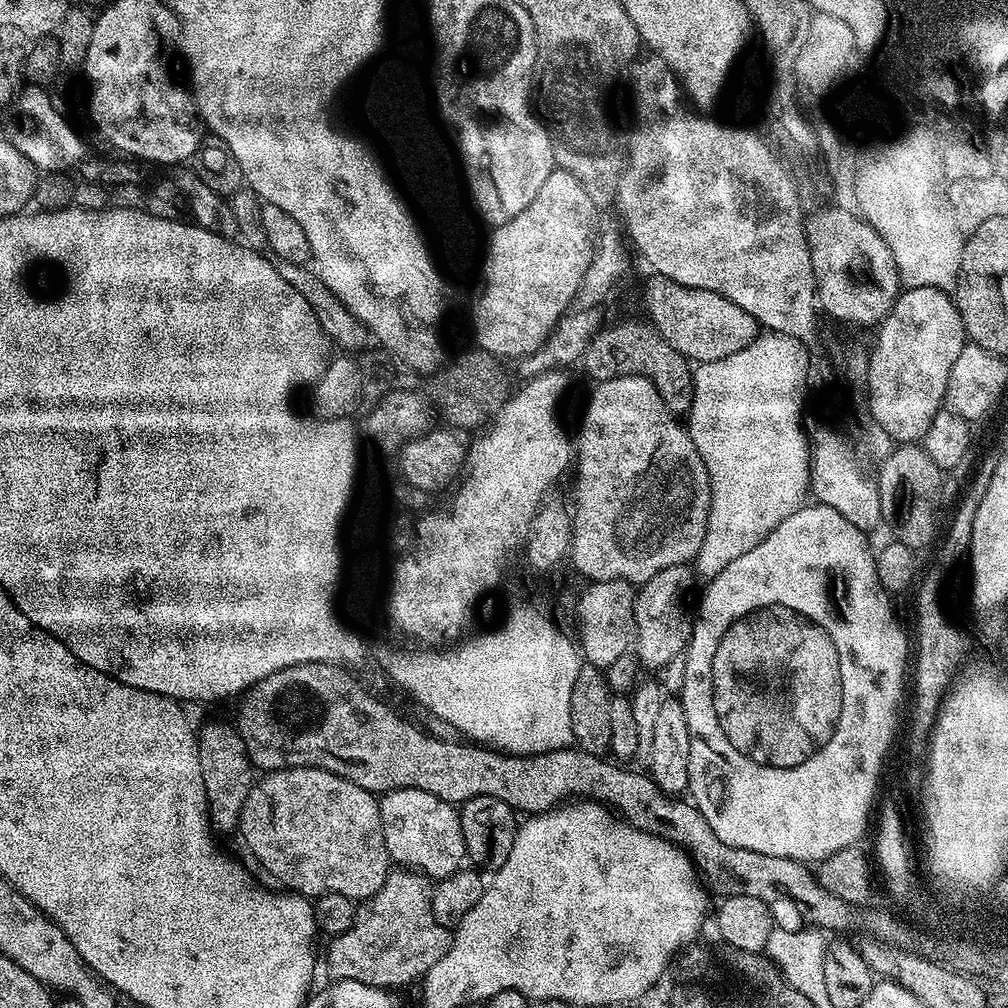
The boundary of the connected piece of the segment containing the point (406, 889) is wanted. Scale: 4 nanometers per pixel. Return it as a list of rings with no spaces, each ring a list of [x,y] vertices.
[[[392,870],[385,884],[357,907],[350,930],[331,937],[328,972],[333,981],[353,980],[392,990],[395,984],[423,978],[446,954],[449,943],[449,929],[434,918],[429,877],[415,870]]]

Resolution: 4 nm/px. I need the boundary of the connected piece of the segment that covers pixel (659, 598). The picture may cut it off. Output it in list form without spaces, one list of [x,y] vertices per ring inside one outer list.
[[[675,564],[666,570],[658,570],[654,578],[636,589],[634,602],[634,651],[645,669],[665,668],[670,658],[687,649],[692,635],[693,621],[684,617],[684,587],[691,582],[693,573],[687,567]]]

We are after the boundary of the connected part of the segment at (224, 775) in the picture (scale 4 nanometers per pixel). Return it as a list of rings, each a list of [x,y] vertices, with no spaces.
[[[208,722],[197,733],[199,769],[206,790],[209,824],[217,834],[235,833],[239,829],[242,806],[252,785],[251,759],[240,733],[231,723]]]

